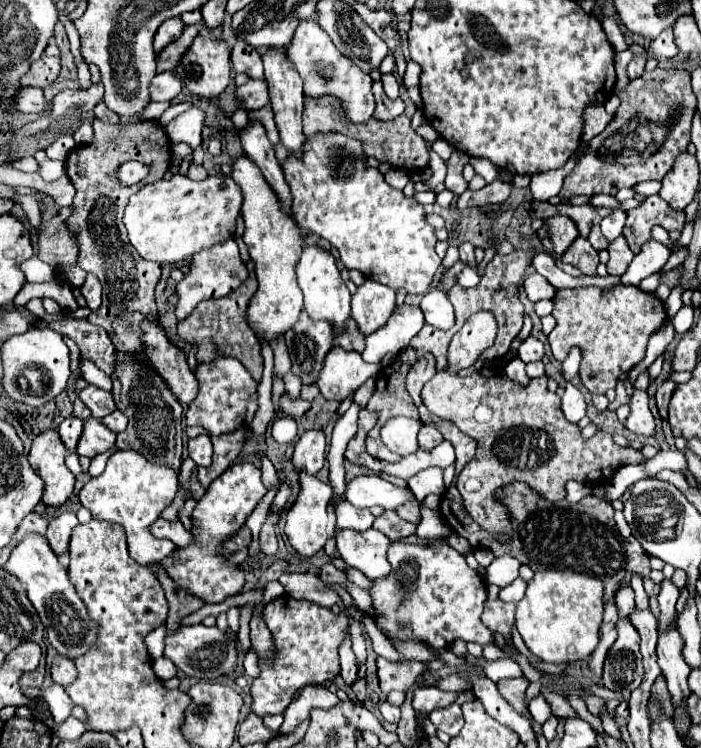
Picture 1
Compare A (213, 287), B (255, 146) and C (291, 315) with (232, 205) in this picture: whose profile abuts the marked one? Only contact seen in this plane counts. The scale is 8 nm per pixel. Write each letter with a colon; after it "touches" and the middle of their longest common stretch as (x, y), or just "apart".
A: touches (207, 248)
B: apart
C: touches (240, 190)

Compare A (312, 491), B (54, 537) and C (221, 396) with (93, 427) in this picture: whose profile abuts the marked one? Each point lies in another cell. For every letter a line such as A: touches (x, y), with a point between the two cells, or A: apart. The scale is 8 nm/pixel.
A: apart
B: apart
C: apart

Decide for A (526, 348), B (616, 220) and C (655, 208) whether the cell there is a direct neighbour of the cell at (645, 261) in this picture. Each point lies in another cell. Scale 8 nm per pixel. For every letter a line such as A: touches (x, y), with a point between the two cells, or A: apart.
A: apart
B: apart
C: touches (643, 244)

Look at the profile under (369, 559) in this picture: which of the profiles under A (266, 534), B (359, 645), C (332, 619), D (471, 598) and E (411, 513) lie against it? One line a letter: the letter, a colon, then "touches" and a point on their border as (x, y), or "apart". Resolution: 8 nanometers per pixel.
A: apart
B: apart
C: apart
D: touches (389, 563)
E: apart

